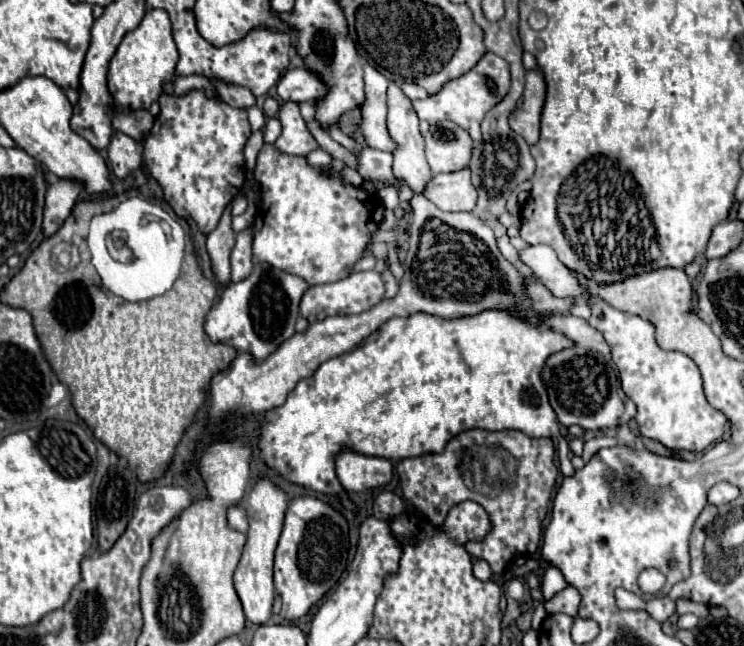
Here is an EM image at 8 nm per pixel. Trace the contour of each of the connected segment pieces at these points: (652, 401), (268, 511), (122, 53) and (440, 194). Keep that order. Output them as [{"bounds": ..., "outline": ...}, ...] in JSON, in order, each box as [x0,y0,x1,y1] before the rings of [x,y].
[{"bounds":[589,296,727,452],"outline":[[[599,296],[589,298],[591,326],[597,328],[611,348],[611,358],[619,370],[621,390],[637,406],[637,426],[645,438],[661,442],[669,450],[703,452],[725,434],[727,418],[709,408],[703,394],[701,372],[687,354],[661,350],[655,340],[655,326],[639,316],[621,312],[605,304]]]},{"bounds":[235,478,289,624],"outline":[[[259,478],[253,486],[253,490],[247,494],[243,506],[249,512],[249,532],[247,532],[247,544],[241,556],[241,562],[235,570],[235,590],[243,604],[245,618],[251,624],[267,624],[271,618],[271,606],[275,598],[275,586],[273,586],[273,552],[283,528],[283,516],[285,508],[289,504],[289,498],[283,488],[273,484],[269,478]]]},{"bounds":[109,8,179,110],"outline":[[[159,8],[147,10],[141,24],[123,36],[109,64],[109,92],[113,94],[115,110],[121,110],[125,106],[141,110],[157,102],[163,94],[163,82],[171,80],[175,74],[177,60],[179,54],[175,48],[169,14]]]},{"bounds":[423,168,477,212],"outline":[[[469,168],[433,176],[427,182],[423,196],[447,212],[471,212],[477,204],[477,190],[471,184]]]}]

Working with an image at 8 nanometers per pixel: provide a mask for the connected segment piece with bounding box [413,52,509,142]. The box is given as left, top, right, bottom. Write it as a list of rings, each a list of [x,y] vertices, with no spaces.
[[[487,52],[477,66],[473,66],[469,72],[465,72],[463,76],[449,80],[437,94],[427,96],[425,100],[415,100],[415,112],[419,114],[421,120],[427,120],[429,124],[433,122],[441,122],[441,120],[451,120],[455,124],[459,124],[461,128],[465,128],[475,142],[481,142],[481,122],[485,118],[485,114],[503,100],[503,96],[509,90],[509,64],[505,64],[505,60],[501,60],[497,54]]]

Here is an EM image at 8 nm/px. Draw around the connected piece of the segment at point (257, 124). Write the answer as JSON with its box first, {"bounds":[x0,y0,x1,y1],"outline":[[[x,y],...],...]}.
{"bounds":[246,106,265,132],"outline":[[[257,106],[250,107],[246,111],[248,113],[248,121],[252,132],[261,130],[265,124],[265,116],[263,111]]]}

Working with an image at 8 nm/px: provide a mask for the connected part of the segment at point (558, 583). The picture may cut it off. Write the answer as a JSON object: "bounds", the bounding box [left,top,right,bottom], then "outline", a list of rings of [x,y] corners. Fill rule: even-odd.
{"bounds":[541,566,567,600],"outline":[[[555,566],[547,568],[547,572],[545,572],[545,576],[543,576],[543,584],[541,584],[543,598],[545,598],[545,600],[551,600],[551,598],[553,598],[557,592],[561,592],[565,586],[567,586],[567,580],[563,578],[561,570],[555,568]]]}

